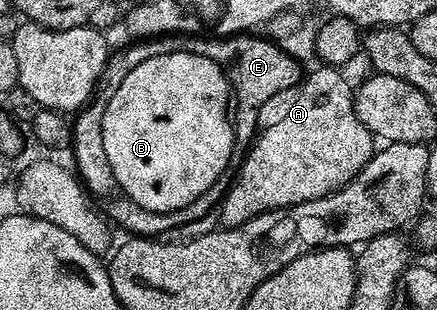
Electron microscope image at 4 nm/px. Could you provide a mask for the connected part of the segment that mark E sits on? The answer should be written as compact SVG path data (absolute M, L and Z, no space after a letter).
M168 35L166 37L152 37L139 39L128 49L119 49L108 56L105 67L95 84L95 92L91 94L91 100L78 110L71 127L70 152L75 152L74 172L79 181L85 186L86 192L92 198L100 197L107 208L106 216L112 222L116 221L127 235L137 237L158 238L167 235L170 229L183 225L195 217L195 209L188 207L169 211L168 213L154 213L129 199L123 193L123 188L117 183L113 175L113 167L109 167L109 159L105 156L105 143L101 143L101 119L105 115L105 107L109 107L109 99L121 87L125 75L145 63L145 59L153 59L153 55L165 55L166 53L192 53L193 55L205 55L216 61L227 75L227 84L230 85L234 104L239 104L239 109L245 116L254 118L259 109L273 99L281 91L299 84L305 76L305 69L301 61L292 57L279 43L259 35L223 35L215 37L199 37L200 35Z

